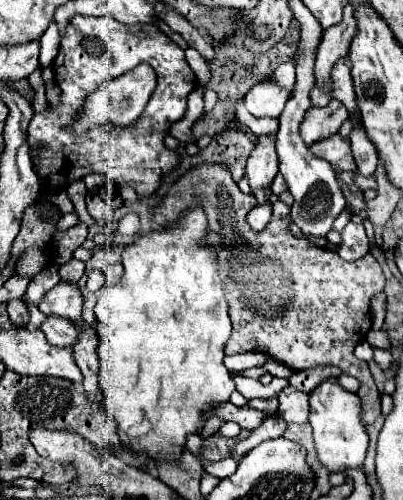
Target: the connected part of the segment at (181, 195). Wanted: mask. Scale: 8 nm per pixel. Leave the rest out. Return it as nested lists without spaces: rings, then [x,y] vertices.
[[[200,163],[186,171],[166,193],[164,199],[158,201],[152,213],[152,223],[156,229],[162,229],[168,221],[174,221],[182,211],[188,209],[190,201],[198,195],[208,215],[210,231],[220,233],[226,241],[226,247],[218,251],[220,257],[220,273],[226,279],[226,287],[230,293],[230,317],[232,317],[232,335],[224,347],[226,355],[260,351],[270,353],[280,363],[292,367],[292,371],[306,371],[318,365],[338,367],[342,373],[352,375],[360,381],[358,397],[362,403],[362,425],[370,425],[380,415],[380,391],[372,379],[372,373],[366,361],[354,357],[354,347],[366,339],[370,331],[370,299],[384,289],[384,273],[378,261],[368,253],[356,261],[346,261],[338,253],[330,249],[316,247],[306,239],[296,239],[288,233],[288,217],[274,219],[266,225],[262,233],[256,233],[248,227],[246,215],[252,211],[256,199],[252,195],[244,195],[236,181],[232,179],[226,165],[210,165]]]

